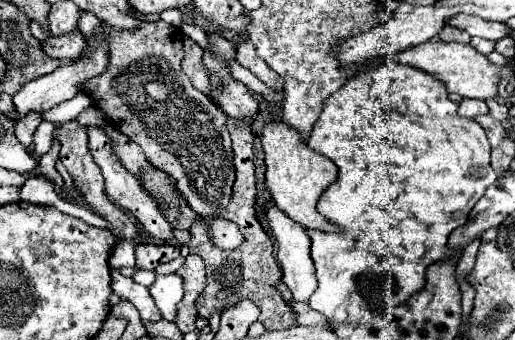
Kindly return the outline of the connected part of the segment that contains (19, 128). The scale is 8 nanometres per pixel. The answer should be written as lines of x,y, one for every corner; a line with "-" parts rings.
28,115
28,119
24,123
16,125
16,137
22,141
22,145
26,149
32,145
32,135
38,125
40,125
40,115

